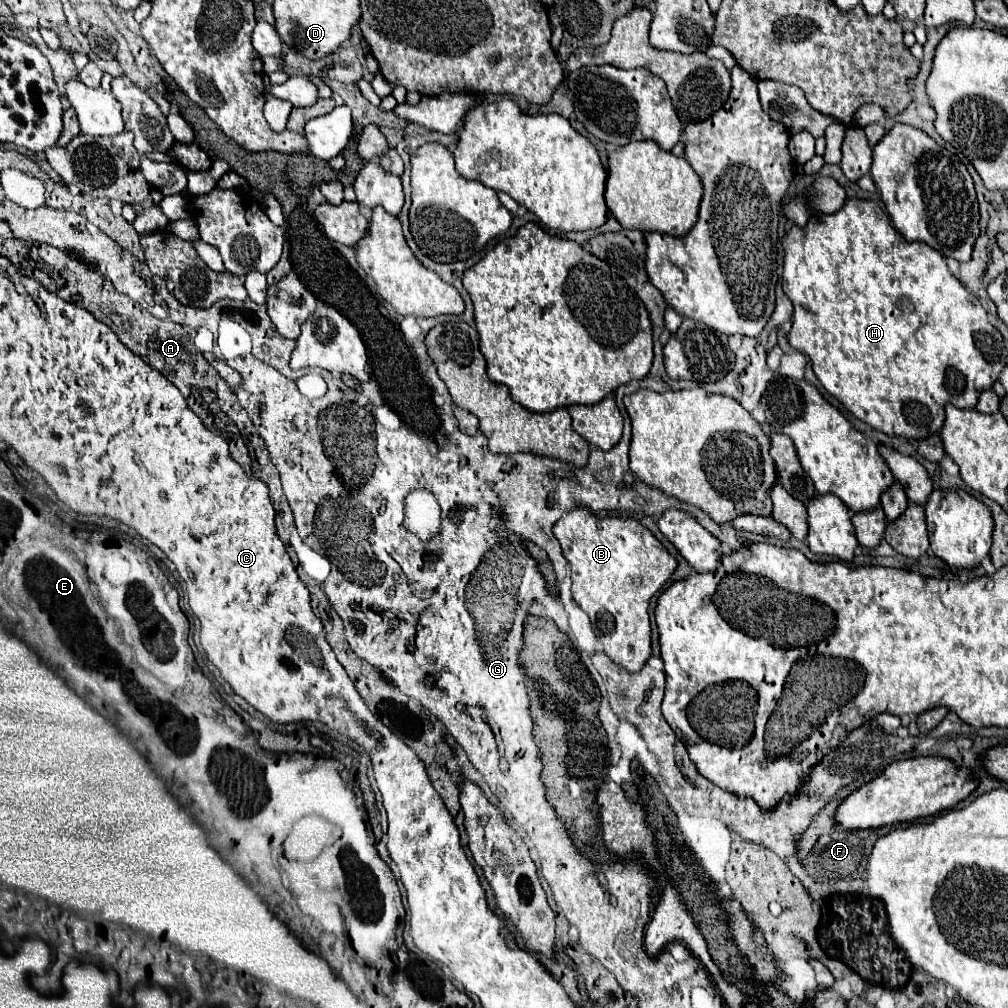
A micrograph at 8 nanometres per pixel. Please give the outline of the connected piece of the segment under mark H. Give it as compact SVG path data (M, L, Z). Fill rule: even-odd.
M847 201L837 213L833 215L817 215L815 219L811 219L803 229L801 227L793 227L785 239L783 239L783 247L785 247L785 265L783 265L783 291L789 295L795 313L793 313L791 333L789 333L789 343L793 349L805 353L811 363L813 363L813 371L817 375L817 379L821 381L821 385L833 395L837 397L857 419L865 421L869 427L883 431L891 437L905 437L905 439L925 439L937 431L941 431L943 427L943 407L947 403L953 403L955 407L963 407L963 409L975 409L977 405L977 395L981 395L981 391L993 387L993 383L999 379L999 373L1005 367L1005 345L1003 345L1003 337L1001 333L989 323L987 319L987 311L981 305L981 301L977 297L973 297L947 269L945 257L935 251L933 247L925 245L925 243L909 243L905 241L895 227L891 225L889 215L875 203L875 201Z

